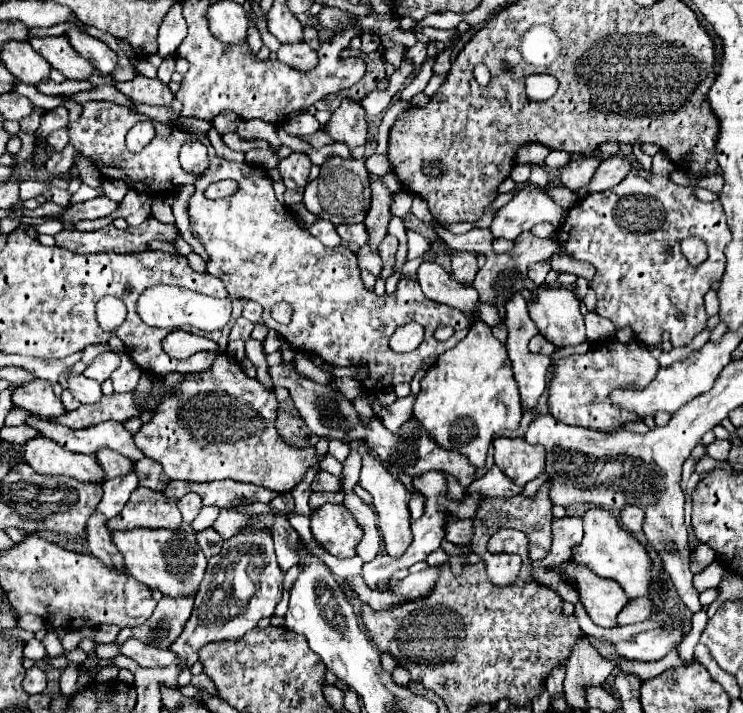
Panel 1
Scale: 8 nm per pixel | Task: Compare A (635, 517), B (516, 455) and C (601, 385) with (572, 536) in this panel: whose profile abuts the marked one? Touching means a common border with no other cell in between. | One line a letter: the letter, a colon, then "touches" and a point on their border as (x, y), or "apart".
A: apart
B: apart
C: apart

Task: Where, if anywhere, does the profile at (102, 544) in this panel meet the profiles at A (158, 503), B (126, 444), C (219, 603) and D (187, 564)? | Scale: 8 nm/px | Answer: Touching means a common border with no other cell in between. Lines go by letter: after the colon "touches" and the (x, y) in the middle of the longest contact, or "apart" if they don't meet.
A: touches (108, 527)
B: apart
C: apart
D: touches (118, 550)

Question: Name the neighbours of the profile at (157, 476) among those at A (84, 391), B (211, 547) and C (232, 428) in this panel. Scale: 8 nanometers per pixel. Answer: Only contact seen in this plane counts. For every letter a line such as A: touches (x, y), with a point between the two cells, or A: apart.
A: apart
B: apart
C: touches (159, 463)

